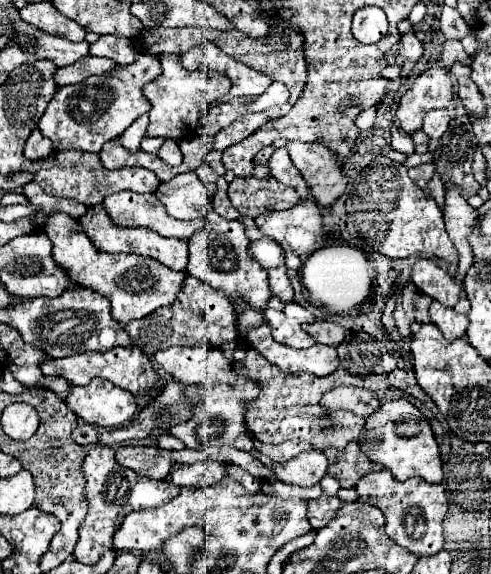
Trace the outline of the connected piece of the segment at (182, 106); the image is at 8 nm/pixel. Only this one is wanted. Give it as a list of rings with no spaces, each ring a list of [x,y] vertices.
[[[159,55],[159,61],[163,73],[143,87],[143,95],[151,103],[145,137],[165,137],[181,141],[197,129],[203,107],[207,107],[211,101],[221,99],[229,91],[231,81],[215,71],[185,71],[179,65],[179,55]]]

